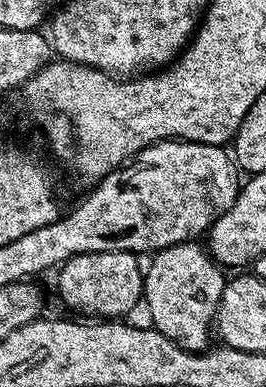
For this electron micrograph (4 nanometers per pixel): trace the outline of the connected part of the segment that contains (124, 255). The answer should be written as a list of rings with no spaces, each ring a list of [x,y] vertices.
[[[87,252],[71,256],[58,269],[60,277],[56,280],[56,288],[60,291],[60,300],[68,308],[84,318],[124,318],[141,303],[144,295],[144,272],[139,264],[137,253],[134,252]]]

